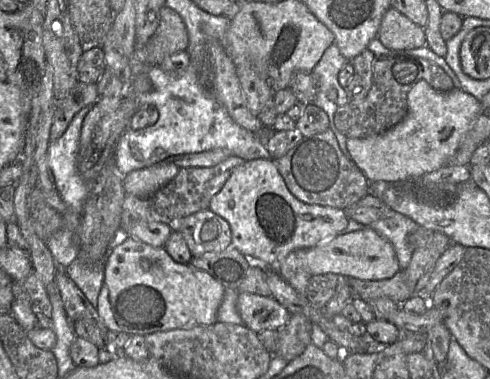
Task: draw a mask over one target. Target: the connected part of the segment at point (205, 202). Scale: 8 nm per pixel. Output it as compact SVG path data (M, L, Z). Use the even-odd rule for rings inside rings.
M230 156L211 167L180 168L174 179L149 197L126 193L122 205L120 231L129 235L131 228L138 222L161 222L167 224L172 231L179 231L186 217L209 208L213 196L222 189L232 172L244 162L242 158Z

